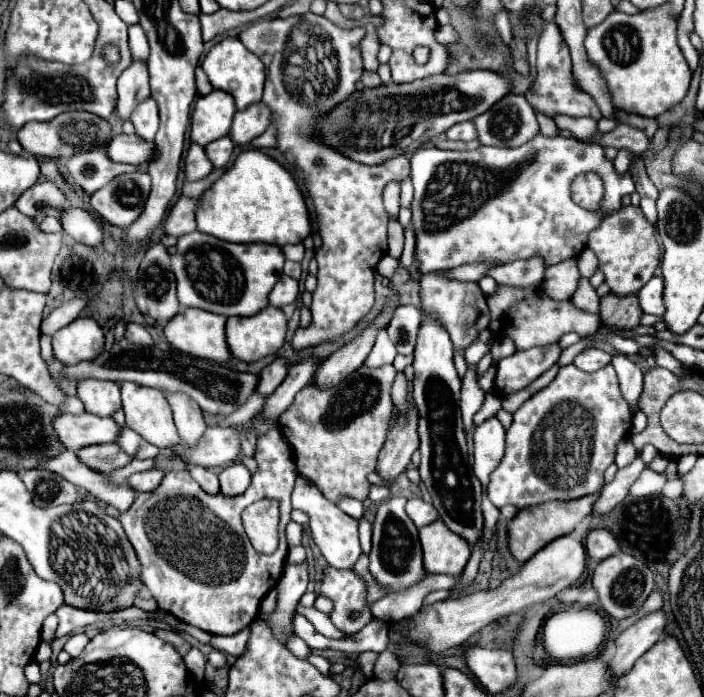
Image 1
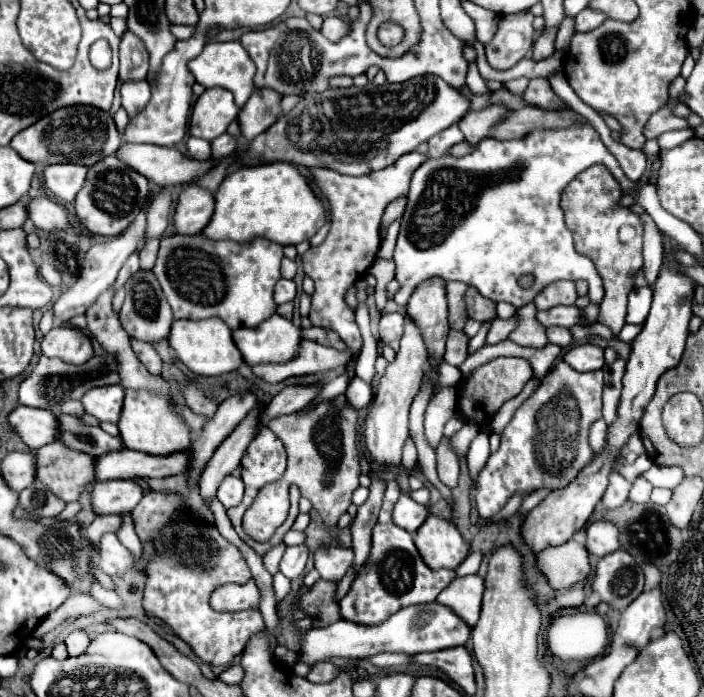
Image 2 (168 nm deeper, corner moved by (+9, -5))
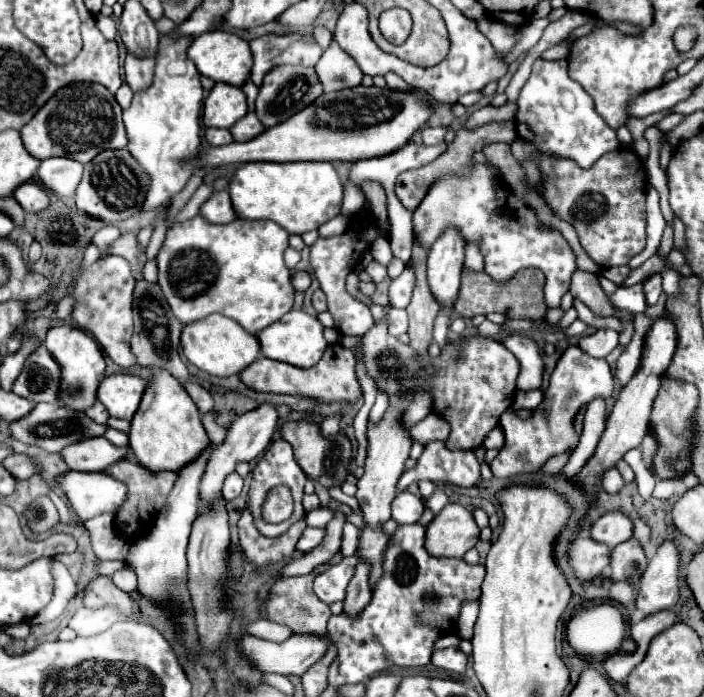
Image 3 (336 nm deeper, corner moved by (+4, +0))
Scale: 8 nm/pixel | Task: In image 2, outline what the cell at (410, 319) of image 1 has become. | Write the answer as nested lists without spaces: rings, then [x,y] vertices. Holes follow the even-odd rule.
[[[390,312],[380,318],[380,340],[384,344],[398,350],[402,332],[404,332],[404,316],[400,312]]]

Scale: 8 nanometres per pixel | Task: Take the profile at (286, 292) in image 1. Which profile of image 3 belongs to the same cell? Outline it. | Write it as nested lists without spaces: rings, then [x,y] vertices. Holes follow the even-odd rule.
[[[297,271],[293,277],[291,277],[291,285],[295,291],[307,291],[307,287],[311,285],[311,277],[309,273],[305,271]]]

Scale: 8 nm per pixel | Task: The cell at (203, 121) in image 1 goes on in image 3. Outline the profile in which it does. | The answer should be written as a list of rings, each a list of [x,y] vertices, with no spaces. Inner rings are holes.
[[[215,83],[203,103],[203,125],[229,129],[235,121],[245,117],[245,93],[229,83]]]

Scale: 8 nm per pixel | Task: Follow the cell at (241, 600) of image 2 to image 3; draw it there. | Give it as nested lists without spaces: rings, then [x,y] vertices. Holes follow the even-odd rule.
[[[243,511],[237,525],[239,525],[239,539],[241,539],[243,555],[251,563],[253,569],[283,563],[285,557],[293,557],[295,543],[301,537],[301,533],[305,531],[305,521],[301,519],[299,523],[293,523],[293,527],[287,533],[283,533],[275,539],[263,537],[255,529],[253,517],[249,511]]]

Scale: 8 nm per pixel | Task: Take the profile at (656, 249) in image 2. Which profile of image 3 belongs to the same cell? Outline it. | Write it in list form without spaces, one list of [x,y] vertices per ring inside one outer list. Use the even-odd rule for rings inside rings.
[[[651,275],[651,277],[643,283],[643,289],[645,289],[647,303],[649,303],[649,305],[657,303],[659,297],[661,297],[661,275]]]

